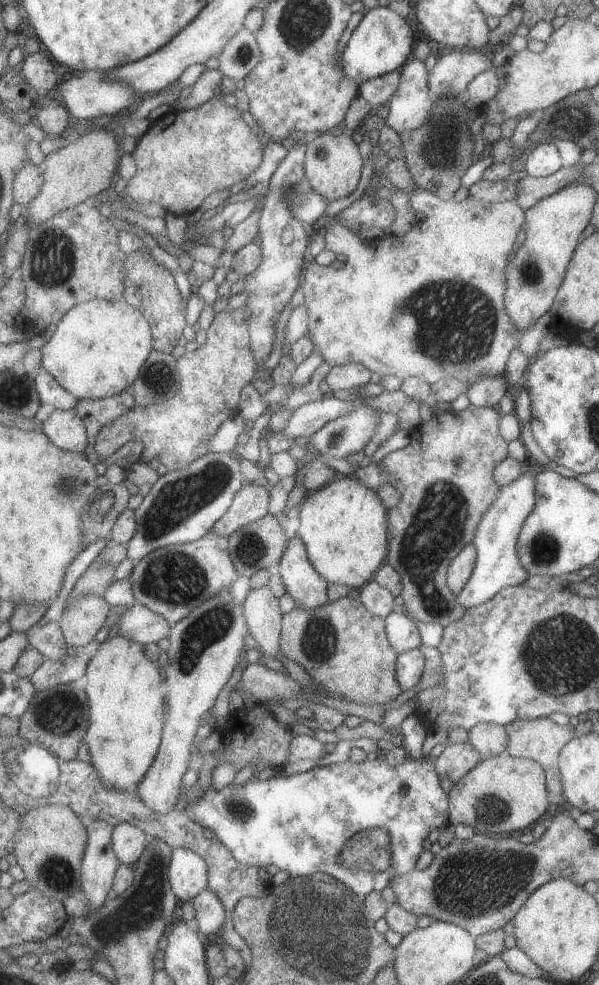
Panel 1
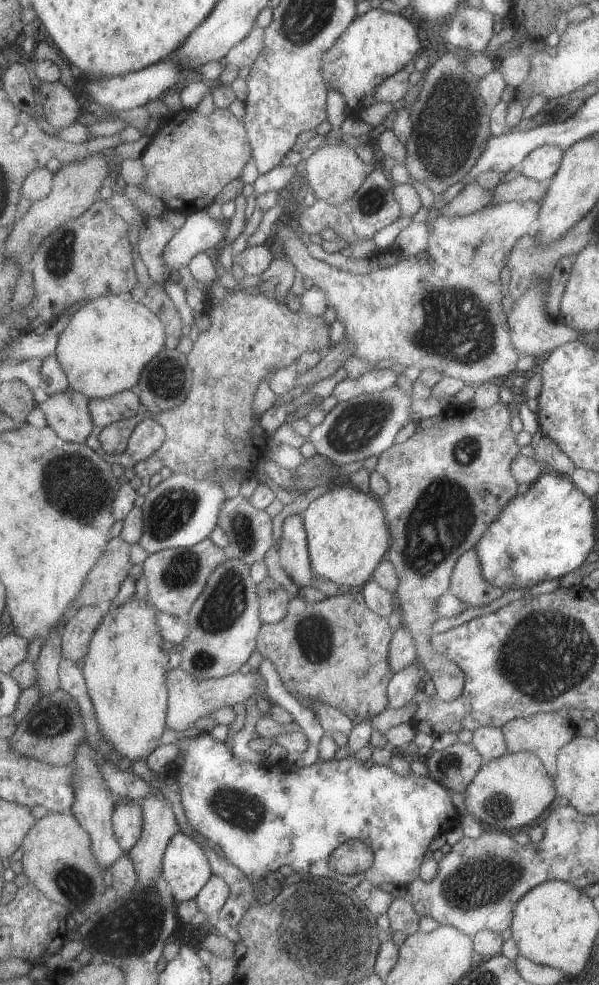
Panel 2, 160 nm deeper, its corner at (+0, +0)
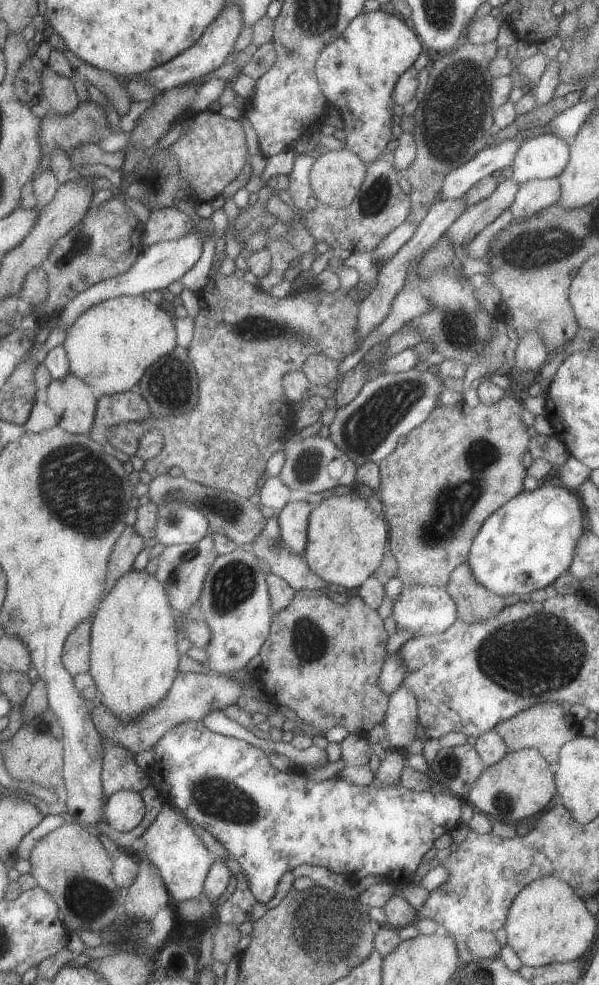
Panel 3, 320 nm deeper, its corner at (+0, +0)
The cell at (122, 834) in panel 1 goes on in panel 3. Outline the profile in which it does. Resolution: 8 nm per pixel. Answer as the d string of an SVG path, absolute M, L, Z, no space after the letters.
M118 790L105 799L106 829L114 836L135 828L143 818L143 800L134 790Z

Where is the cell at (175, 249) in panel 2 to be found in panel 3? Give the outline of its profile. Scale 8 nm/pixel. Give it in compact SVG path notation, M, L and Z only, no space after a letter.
M197 230L190 232L174 241L155 241L150 245L144 246L142 252L137 255L135 262L120 275L99 281L92 284L89 288L82 290L73 300L70 300L62 308L58 318L57 327L65 327L66 330L70 324L90 306L99 304L105 299L110 299L119 295L141 295L148 290L161 290L166 288L174 280L180 280L181 276L195 264L195 261L201 254L203 239L200 238Z

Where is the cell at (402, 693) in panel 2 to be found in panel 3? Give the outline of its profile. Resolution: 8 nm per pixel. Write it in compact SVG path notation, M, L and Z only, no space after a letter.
M400 686L388 696L388 705L380 725L386 738L386 749L405 753L405 748L417 739L418 710L415 697L408 688Z

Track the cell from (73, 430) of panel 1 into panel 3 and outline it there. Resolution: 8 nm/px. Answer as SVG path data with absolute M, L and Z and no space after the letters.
M69 372L63 378L50 380L46 388L46 403L57 419L57 425L73 434L87 434L92 427L98 396L88 385Z

